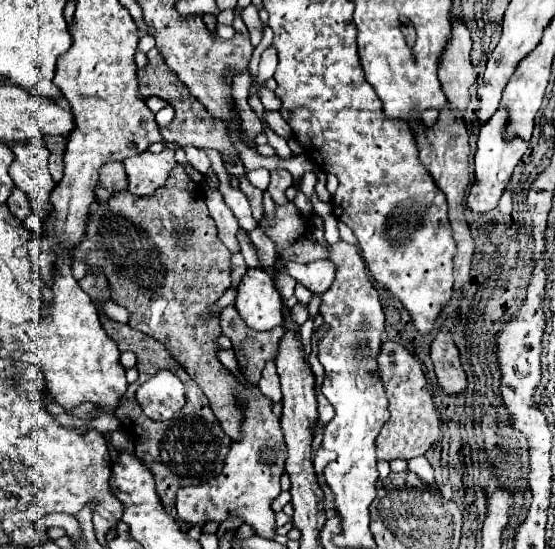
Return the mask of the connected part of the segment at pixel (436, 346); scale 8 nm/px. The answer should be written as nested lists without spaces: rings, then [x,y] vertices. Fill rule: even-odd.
[[[440,327],[438,335],[434,337],[430,345],[430,357],[438,383],[446,393],[456,395],[466,389],[466,373],[462,369],[458,349],[452,341],[452,333],[448,327]]]

